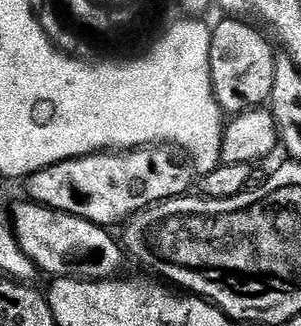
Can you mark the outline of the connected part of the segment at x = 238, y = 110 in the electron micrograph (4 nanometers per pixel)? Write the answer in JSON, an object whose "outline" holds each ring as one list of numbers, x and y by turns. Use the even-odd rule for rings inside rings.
{"outline":[[225,17,225,22,211,27,212,47,210,48,210,68,212,87,225,115,235,116,263,107,272,97,274,88,274,64,277,51,247,21,239,17]]}

